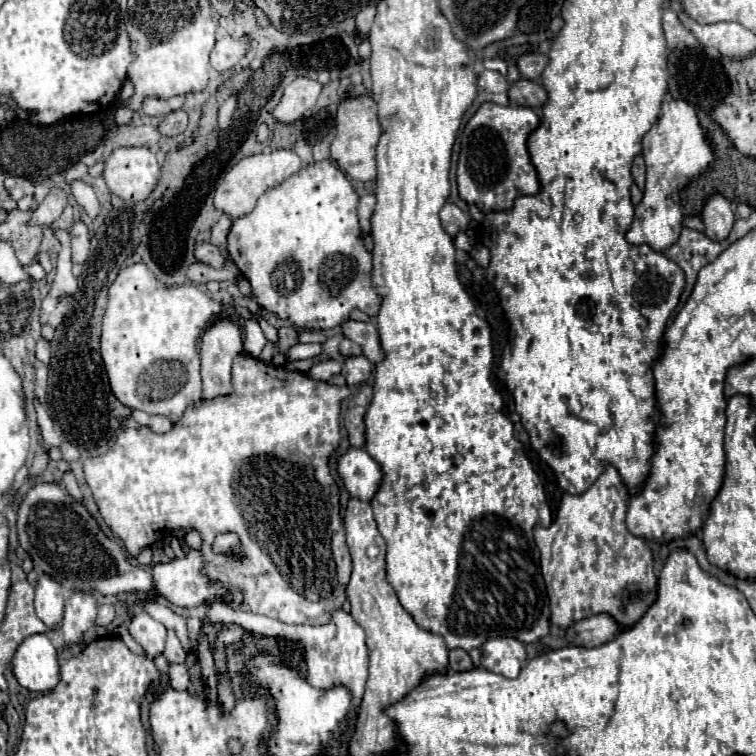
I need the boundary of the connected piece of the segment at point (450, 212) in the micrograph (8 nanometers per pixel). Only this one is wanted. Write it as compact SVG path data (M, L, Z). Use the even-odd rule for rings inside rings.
M447 202L443 208L441 208L441 222L443 222L443 228L445 232L449 234L453 239L458 232L466 231L471 218L465 210L461 210L457 204L453 202Z

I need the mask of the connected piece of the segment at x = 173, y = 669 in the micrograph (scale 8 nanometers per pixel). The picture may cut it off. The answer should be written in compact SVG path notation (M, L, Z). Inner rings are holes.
M171 664L169 666L169 680L175 690L185 690L189 686L189 672L185 664Z

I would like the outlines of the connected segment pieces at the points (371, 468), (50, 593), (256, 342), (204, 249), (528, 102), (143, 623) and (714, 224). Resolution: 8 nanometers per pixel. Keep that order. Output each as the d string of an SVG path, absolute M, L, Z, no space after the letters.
M349 448L339 456L337 472L349 494L365 502L373 498L381 482L379 464L363 448Z
M41 574L35 586L35 612L47 626L59 626L63 618L63 604L65 592L55 578L49 574Z
M249 320L249 330L247 330L247 342L249 342L249 354L257 358L261 354L261 348L265 346L265 334L259 326L257 320Z
M199 242L195 244L195 258L203 264L209 264L213 268L221 268L223 266L223 256L219 254L219 250L209 244L209 242Z
M519 78L519 80L513 82L511 88L509 88L509 102L515 104L515 106L535 108L535 106L543 106L545 100L547 100L547 92L545 92L545 88L539 86L537 82Z
M137 610L137 612L131 616L129 632L131 632L131 636L145 648L147 656L157 656L157 654L163 652L167 628L165 628L161 622L153 620L147 612Z
M713 194L703 204L701 218L705 224L705 234L711 240L723 240L731 232L731 226L735 222L735 212L731 208L731 202L725 196Z

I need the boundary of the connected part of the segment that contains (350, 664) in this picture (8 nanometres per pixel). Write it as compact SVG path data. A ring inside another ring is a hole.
M207 602L205 608L205 624L207 626L215 626L215 624L239 624L243 630L247 632L255 632L255 634L265 634L265 636L273 636L273 638L281 638L281 640L289 640L293 644L297 644L303 652L305 652L305 662L307 662L307 680L313 686L319 686L321 690L327 690L327 686L347 686L347 690L351 690L351 704L353 710L351 714L347 714L345 724L339 724L337 728L337 736L343 734L347 730L347 724L355 720L357 716L357 708L361 704L363 692L365 692L365 684L367 684L367 646L365 646L365 632L361 626L355 624L355 620L351 618L351 614L347 614L345 610L337 610L331 624L325 626L289 626L283 624L279 620L267 618L267 616L259 616L259 614L251 614L251 612L237 612L221 602Z

